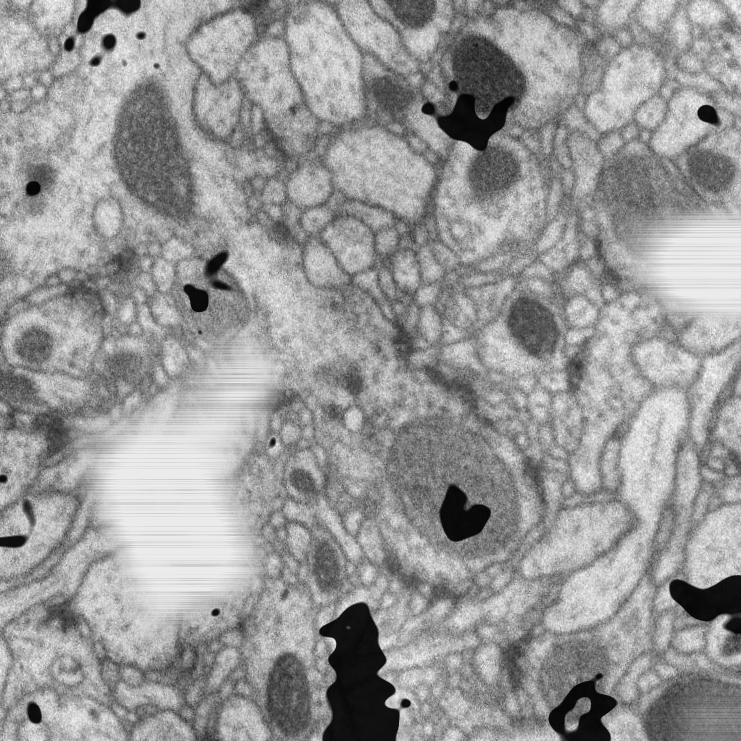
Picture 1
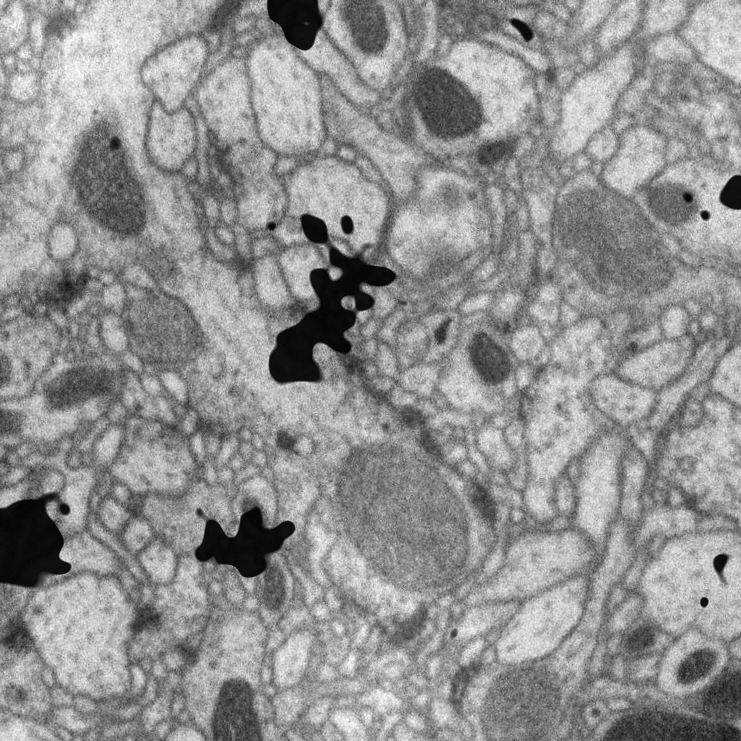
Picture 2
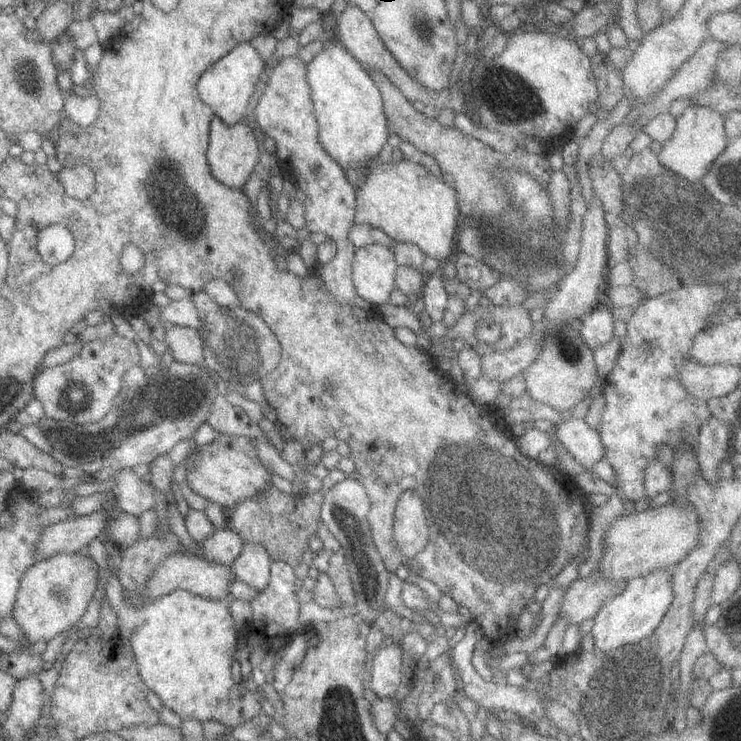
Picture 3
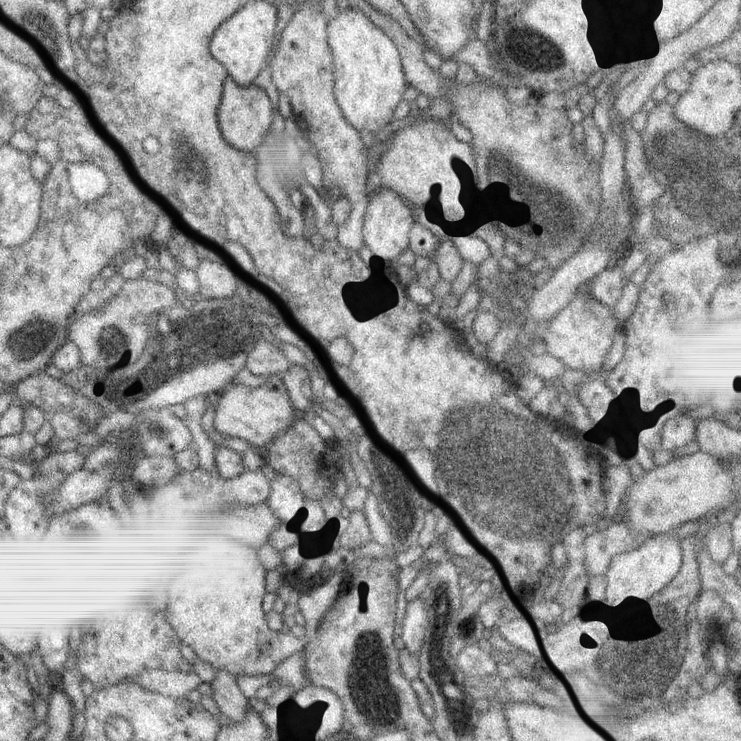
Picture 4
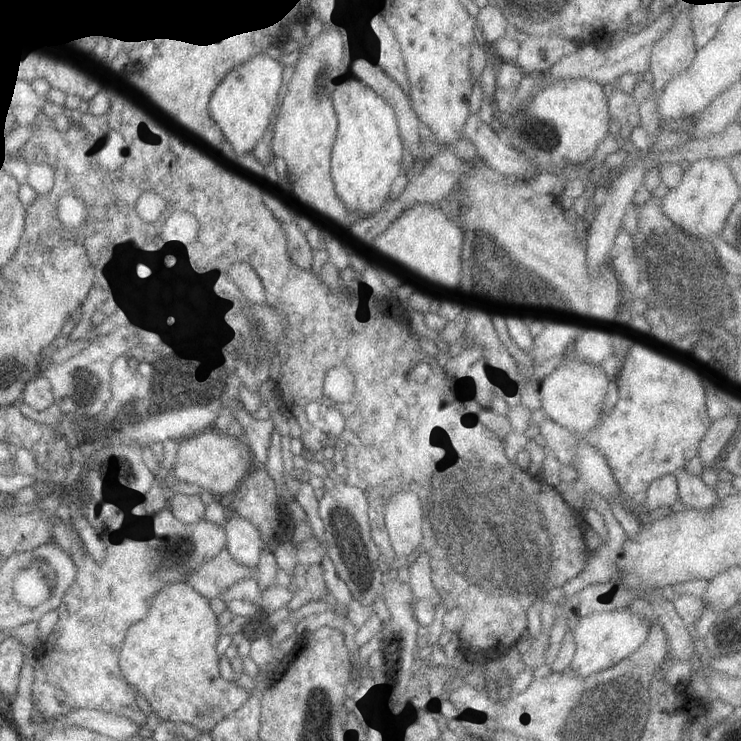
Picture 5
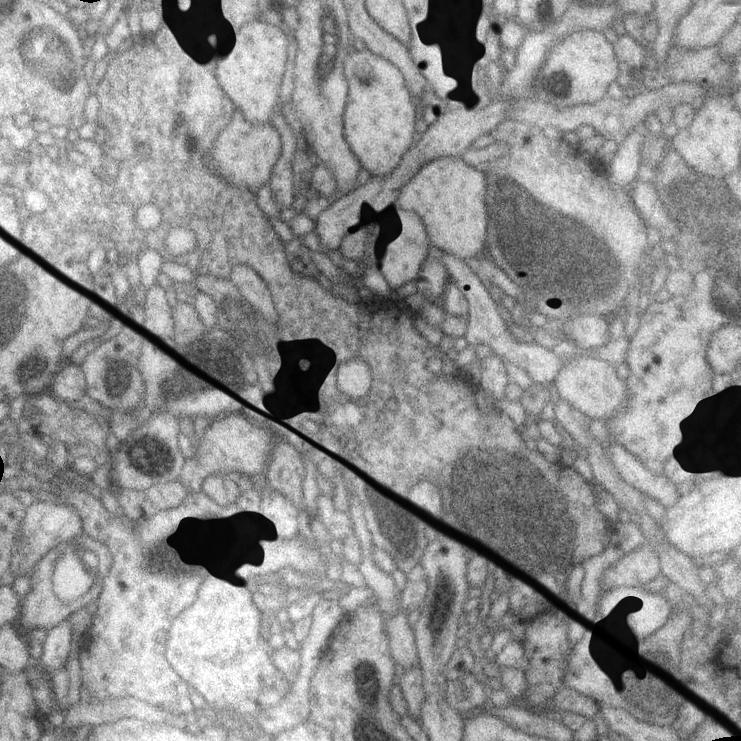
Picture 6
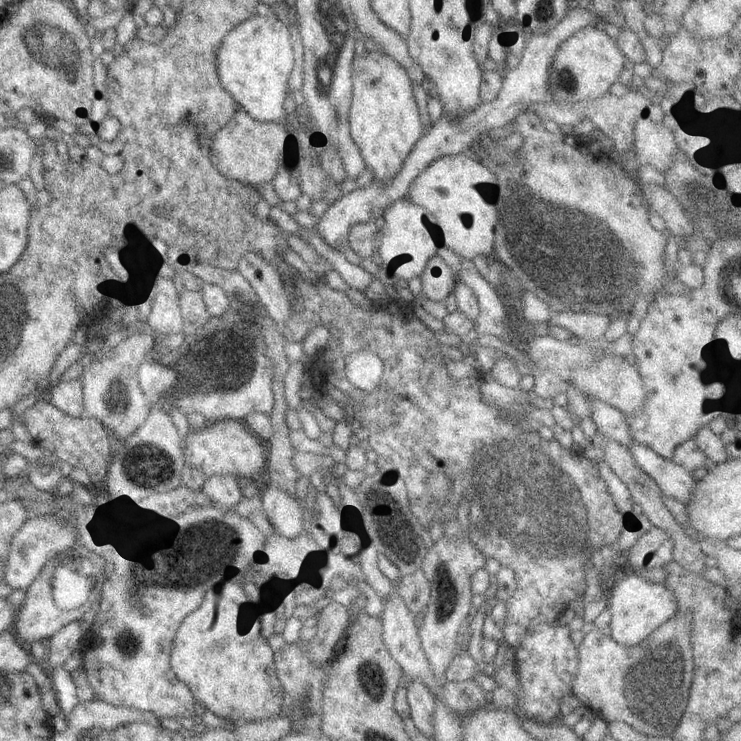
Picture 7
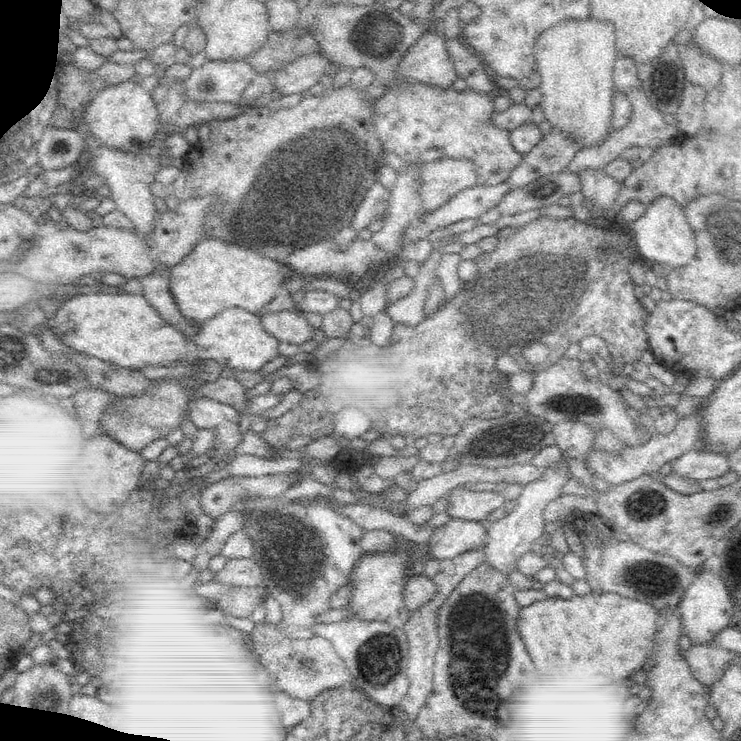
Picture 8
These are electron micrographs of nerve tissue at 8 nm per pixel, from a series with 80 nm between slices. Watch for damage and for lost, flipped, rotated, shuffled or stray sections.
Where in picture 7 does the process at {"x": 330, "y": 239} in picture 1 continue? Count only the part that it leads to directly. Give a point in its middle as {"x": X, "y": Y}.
{"x": 410, "y": 237}

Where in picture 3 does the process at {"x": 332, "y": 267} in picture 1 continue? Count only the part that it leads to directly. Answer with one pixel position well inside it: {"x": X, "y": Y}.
{"x": 284, "y": 113}

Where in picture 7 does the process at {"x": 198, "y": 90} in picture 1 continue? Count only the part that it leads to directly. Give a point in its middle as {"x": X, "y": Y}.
{"x": 244, "y": 151}

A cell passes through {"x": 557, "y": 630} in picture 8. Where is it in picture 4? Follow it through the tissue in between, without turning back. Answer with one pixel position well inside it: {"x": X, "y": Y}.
{"x": 214, "y": 603}

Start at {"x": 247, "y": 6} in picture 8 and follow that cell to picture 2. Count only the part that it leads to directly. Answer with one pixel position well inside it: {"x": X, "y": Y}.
{"x": 640, "y": 154}

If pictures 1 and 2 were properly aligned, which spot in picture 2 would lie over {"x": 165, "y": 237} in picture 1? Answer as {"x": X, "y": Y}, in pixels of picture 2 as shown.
{"x": 116, "y": 261}

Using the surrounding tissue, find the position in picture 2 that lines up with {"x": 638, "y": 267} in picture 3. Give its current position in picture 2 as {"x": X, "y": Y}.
{"x": 568, "y": 285}

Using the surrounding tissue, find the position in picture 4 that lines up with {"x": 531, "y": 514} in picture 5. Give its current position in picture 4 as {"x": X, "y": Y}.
{"x": 551, "y": 459}

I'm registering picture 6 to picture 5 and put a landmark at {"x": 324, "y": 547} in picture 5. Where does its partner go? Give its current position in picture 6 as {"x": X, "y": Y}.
{"x": 360, "y": 520}

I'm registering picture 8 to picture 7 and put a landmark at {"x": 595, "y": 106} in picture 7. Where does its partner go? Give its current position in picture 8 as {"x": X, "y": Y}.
{"x": 164, "y": 126}

